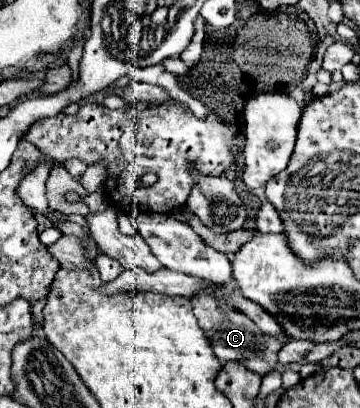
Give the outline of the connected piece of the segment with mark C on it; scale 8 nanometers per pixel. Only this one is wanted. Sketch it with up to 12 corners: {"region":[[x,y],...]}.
{"region":[[221,298],[193,300],[221,364],[273,372],[283,342]]}

